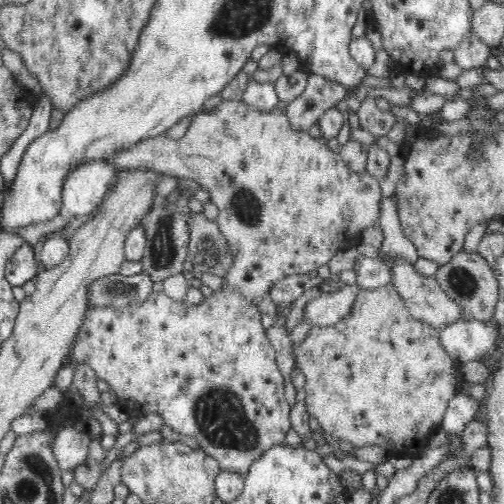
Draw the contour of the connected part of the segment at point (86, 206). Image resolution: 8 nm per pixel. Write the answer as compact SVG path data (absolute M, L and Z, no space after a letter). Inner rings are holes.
M102 161L88 162L88 164L82 164L76 170L72 170L72 174L66 178L64 189L62 189L62 208L64 212L70 212L72 216L88 216L95 212L97 206L101 204L108 184L112 182L116 173L116 168L106 166Z

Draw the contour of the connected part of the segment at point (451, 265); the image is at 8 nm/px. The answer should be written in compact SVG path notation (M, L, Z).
M460 250L446 265L443 265L435 274L435 279L446 291L446 294L461 307L464 320L480 321L483 323L494 321L493 314L498 302L497 280L493 275L492 267L486 258L478 251Z

